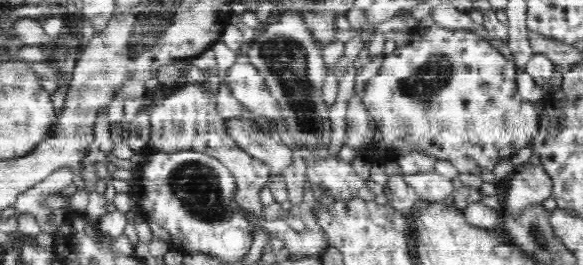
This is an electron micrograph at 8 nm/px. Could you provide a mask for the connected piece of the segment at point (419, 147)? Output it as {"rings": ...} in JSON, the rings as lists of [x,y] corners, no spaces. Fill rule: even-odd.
{"rings":[[[432,24],[430,27],[423,27],[414,37],[413,43],[398,46],[391,54],[385,55],[382,66],[376,75],[373,75],[359,93],[361,104],[369,112],[372,121],[373,140],[361,152],[366,156],[370,165],[377,164],[383,166],[391,160],[396,160],[403,154],[425,154],[430,155],[436,160],[450,161],[460,173],[476,173],[479,168],[492,170],[494,165],[501,159],[511,158],[519,149],[531,144],[534,135],[538,132],[538,115],[535,103],[527,101],[519,95],[515,81],[515,70],[513,64],[503,56],[496,48],[493,48],[487,40],[475,35],[471,30],[452,30]]]}

